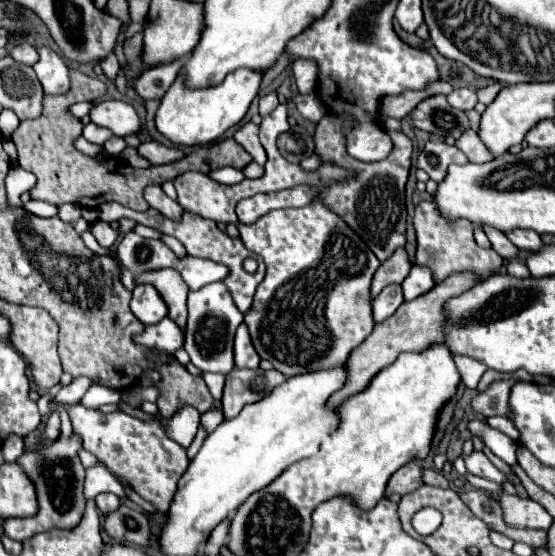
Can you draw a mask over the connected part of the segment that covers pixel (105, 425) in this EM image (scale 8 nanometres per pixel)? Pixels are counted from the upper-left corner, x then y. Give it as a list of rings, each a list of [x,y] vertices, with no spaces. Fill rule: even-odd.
[[[82,404],[68,406],[74,432],[82,438],[84,450],[98,456],[98,460],[112,472],[122,476],[134,492],[144,500],[152,502],[160,512],[170,508],[170,502],[176,494],[176,484],[188,468],[186,450],[168,438],[160,420],[138,420],[120,410],[102,414],[100,410],[90,410]]]

